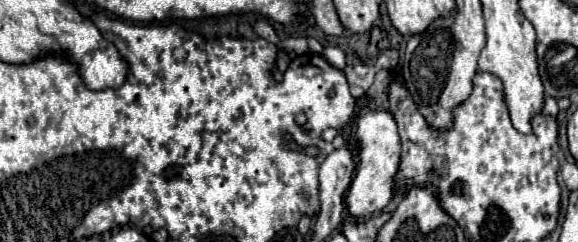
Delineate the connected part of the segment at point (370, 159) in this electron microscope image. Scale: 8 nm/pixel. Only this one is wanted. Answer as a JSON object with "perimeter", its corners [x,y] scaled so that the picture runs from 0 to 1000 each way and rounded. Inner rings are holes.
{"perimeter":[[[670,455],[635,463],[618,512],[618,603],[621,603],[621,636],[618,636],[621,686],[618,686],[618,719],[607,744],[604,793],[597,810],[600,876],[614,901],[659,876],[680,810],[683,719],[690,694],[690,636],[694,636],[694,579],[680,479]]]}

